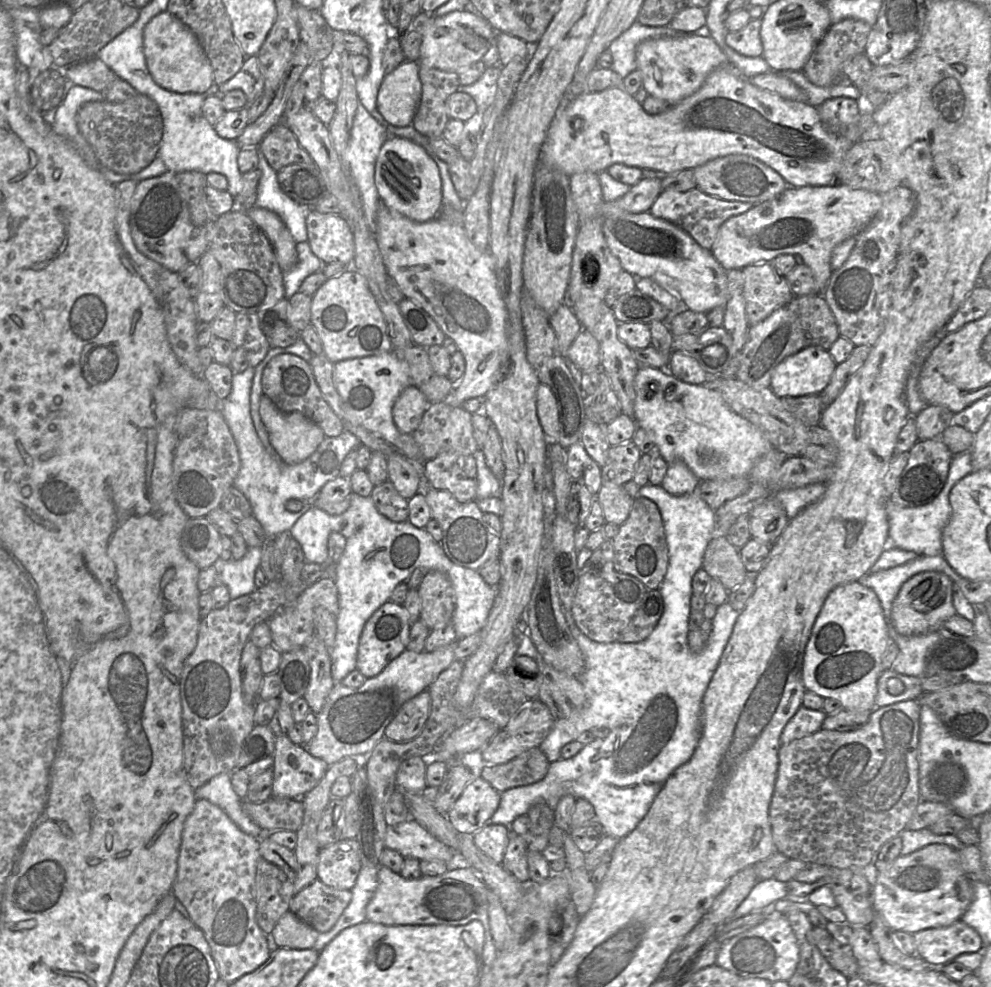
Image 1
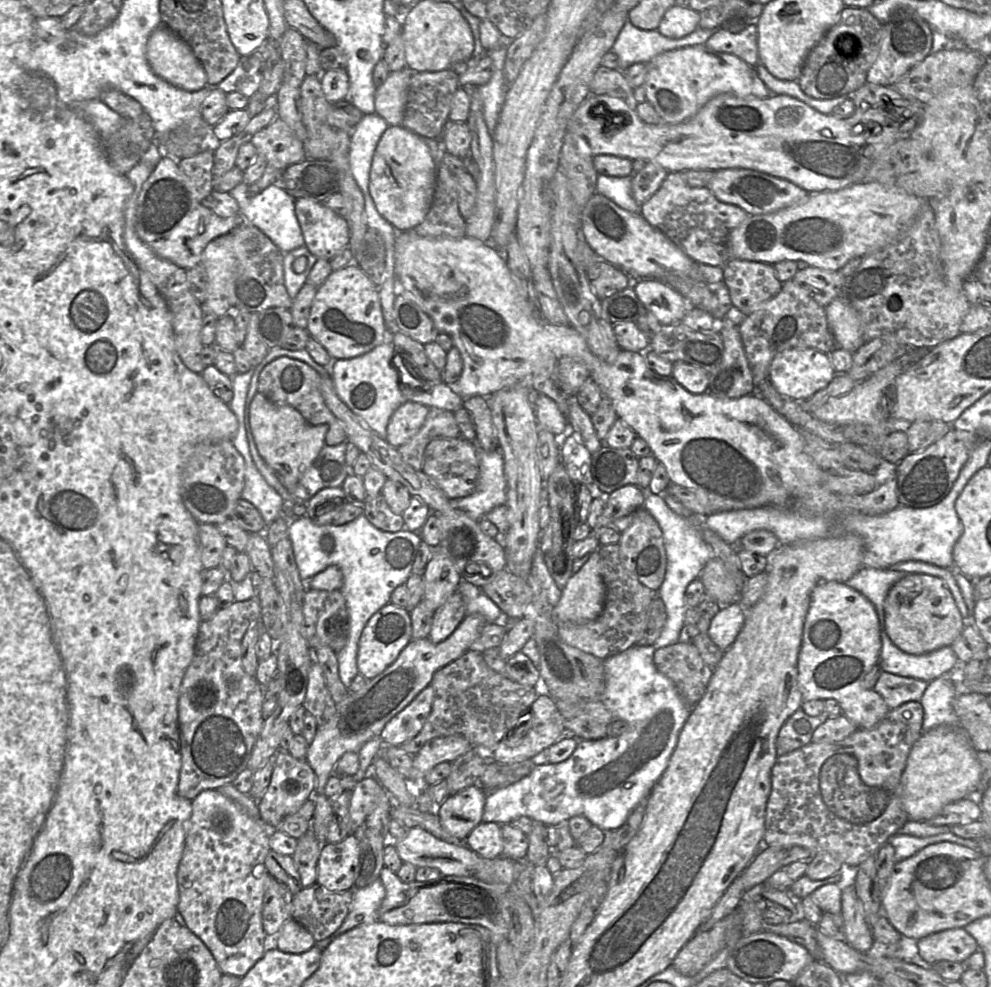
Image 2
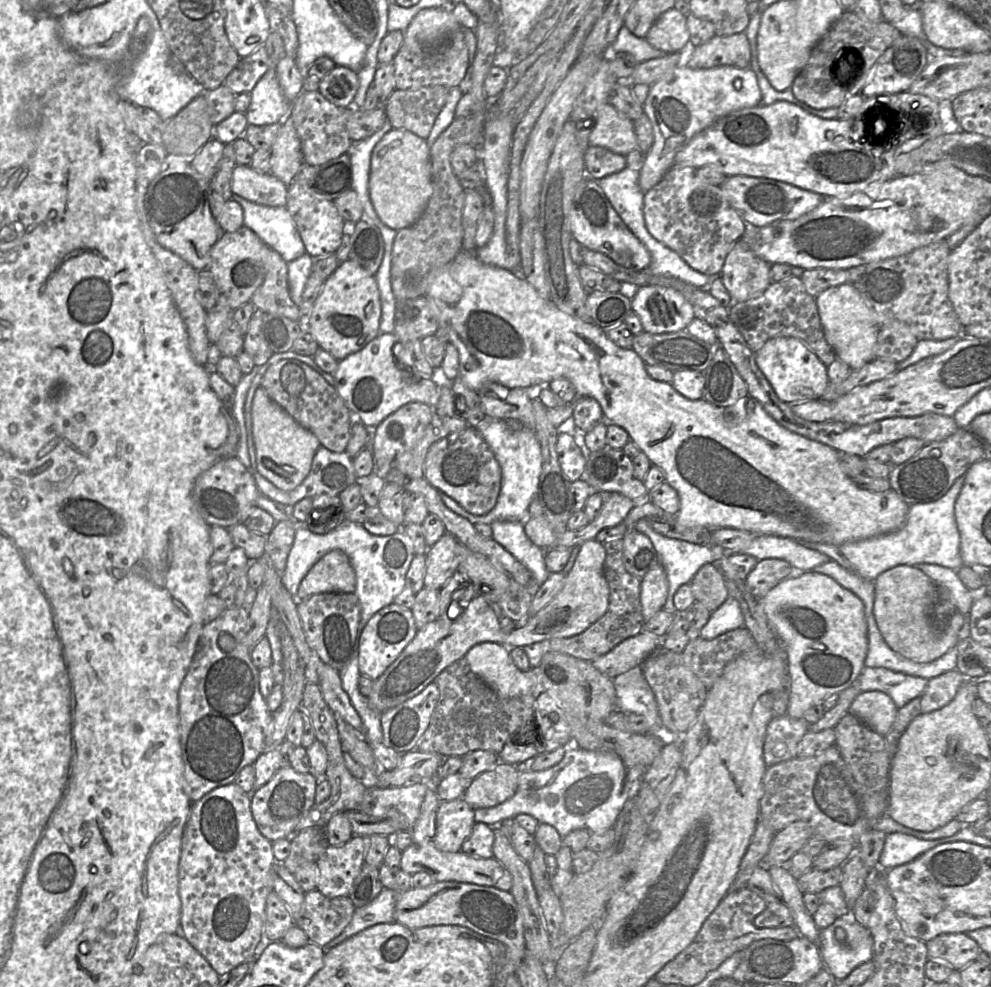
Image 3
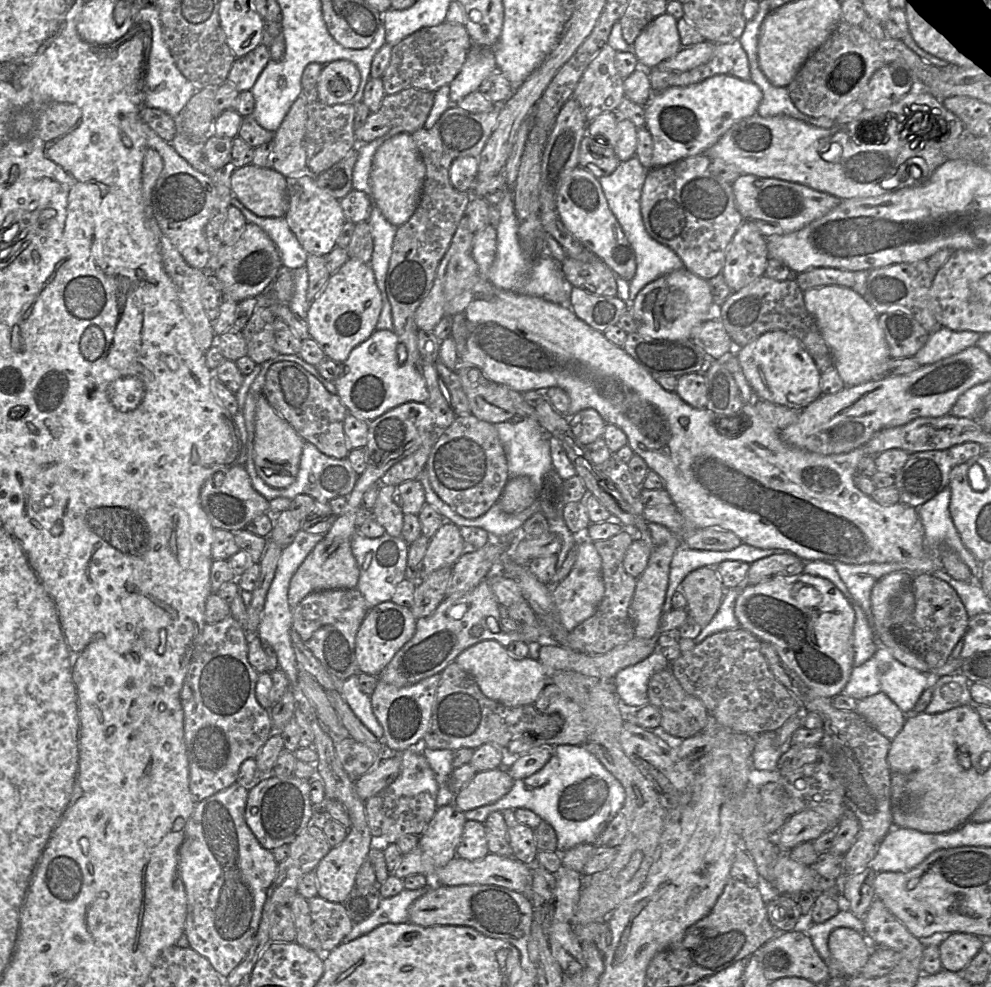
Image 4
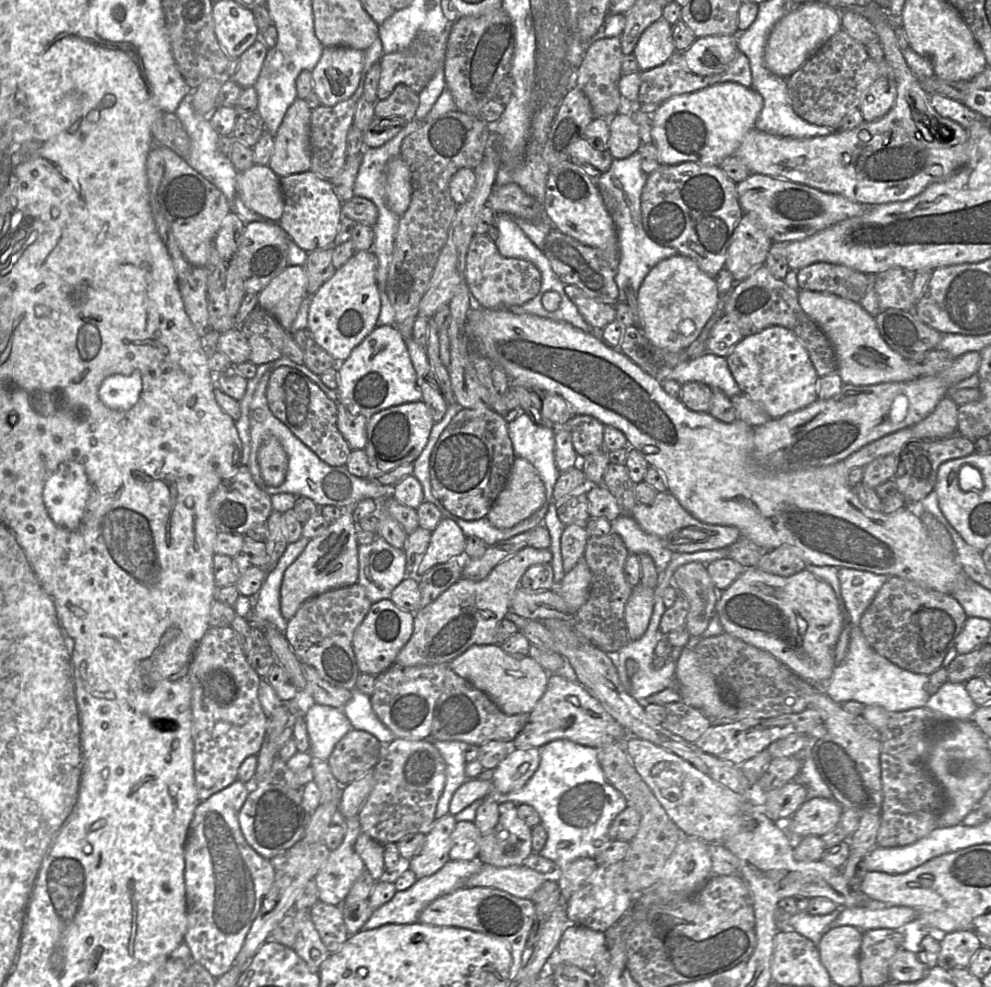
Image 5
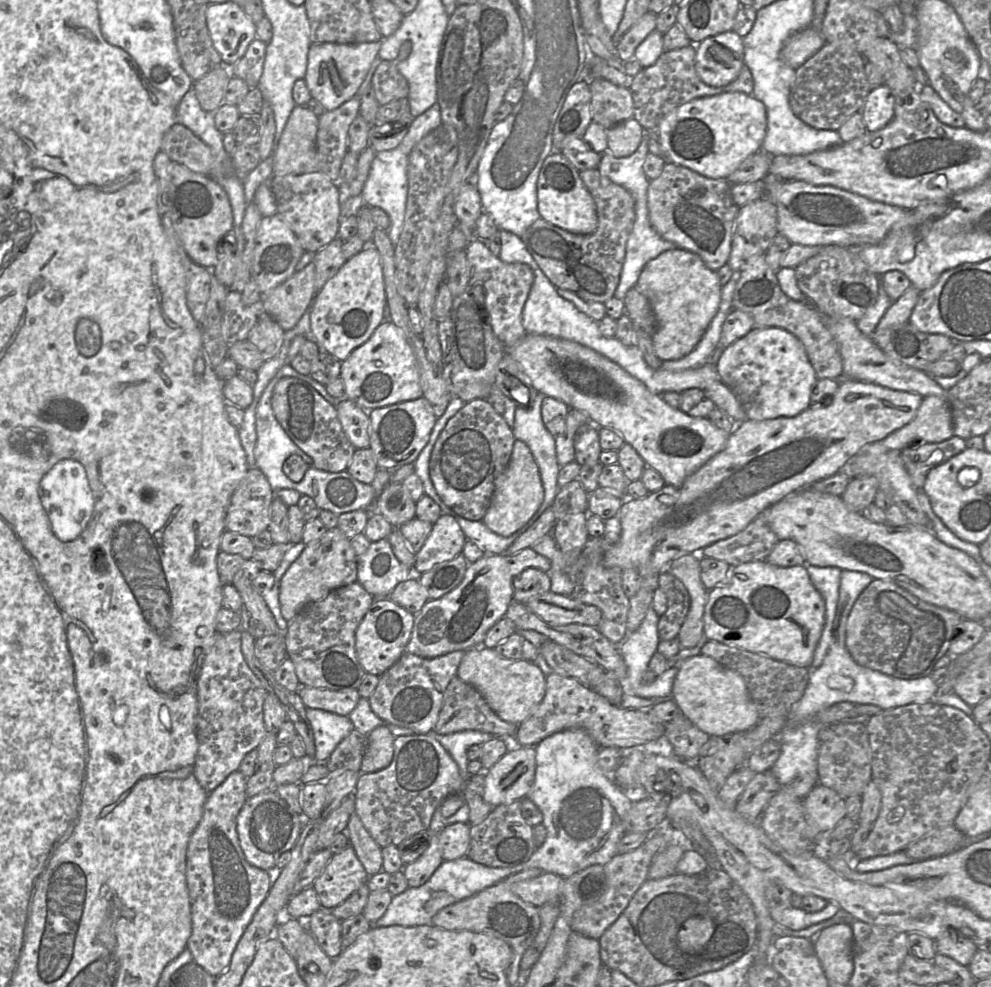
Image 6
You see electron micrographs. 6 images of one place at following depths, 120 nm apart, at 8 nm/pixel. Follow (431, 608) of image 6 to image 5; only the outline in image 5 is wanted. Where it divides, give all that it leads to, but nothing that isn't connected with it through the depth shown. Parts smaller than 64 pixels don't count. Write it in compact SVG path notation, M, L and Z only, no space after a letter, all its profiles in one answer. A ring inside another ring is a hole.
M528 545L500 562L481 581L461 578L434 602L414 613L412 636L399 652L395 664L431 666L450 663L473 645L496 644L497 626L511 610L512 597L522 576L531 566L551 561L550 549Z

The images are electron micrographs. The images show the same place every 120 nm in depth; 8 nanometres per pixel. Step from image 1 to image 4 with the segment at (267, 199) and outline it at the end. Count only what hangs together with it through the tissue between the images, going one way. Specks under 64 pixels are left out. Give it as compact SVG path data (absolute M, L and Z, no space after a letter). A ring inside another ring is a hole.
M234 195L231 198L231 205L237 207L243 213L248 223L257 224L268 234L275 243L282 265L285 268L295 270L306 264L308 253L290 229L285 216L257 216L246 208Z

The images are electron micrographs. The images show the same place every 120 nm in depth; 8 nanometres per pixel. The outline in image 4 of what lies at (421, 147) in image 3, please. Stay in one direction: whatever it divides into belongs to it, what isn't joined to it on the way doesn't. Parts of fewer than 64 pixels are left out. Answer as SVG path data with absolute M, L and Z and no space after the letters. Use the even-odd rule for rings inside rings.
M399 133L376 150L370 184L374 201L388 222L401 226L410 219L420 201L425 173L425 164L411 134Z

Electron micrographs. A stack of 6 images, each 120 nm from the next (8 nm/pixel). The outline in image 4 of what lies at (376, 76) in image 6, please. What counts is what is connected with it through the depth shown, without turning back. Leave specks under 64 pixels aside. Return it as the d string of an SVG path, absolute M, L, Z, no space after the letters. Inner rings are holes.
M444 21L440 25L415 31L392 47L389 65L381 77L385 94L393 95L407 88L436 92L440 87L449 85L460 72L472 45L471 38L463 24Z

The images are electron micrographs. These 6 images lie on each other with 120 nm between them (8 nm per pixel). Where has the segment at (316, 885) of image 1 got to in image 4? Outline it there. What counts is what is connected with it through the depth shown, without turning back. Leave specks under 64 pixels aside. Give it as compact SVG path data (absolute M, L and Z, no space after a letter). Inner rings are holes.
M317 895L309 899L308 904L312 927L322 949L333 950L342 943L354 923L349 918L343 903L333 903Z

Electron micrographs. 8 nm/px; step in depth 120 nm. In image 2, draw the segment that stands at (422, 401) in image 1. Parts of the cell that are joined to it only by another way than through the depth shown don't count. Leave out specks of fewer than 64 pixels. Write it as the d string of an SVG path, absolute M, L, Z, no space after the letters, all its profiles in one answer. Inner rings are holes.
M414 401L400 405L387 425L386 441L399 447L409 441L423 426L429 407Z

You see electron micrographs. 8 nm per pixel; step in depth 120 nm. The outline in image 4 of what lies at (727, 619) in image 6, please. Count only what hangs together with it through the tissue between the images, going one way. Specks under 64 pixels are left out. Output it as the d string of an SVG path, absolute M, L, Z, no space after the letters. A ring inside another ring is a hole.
M802 572L745 585L734 613L739 627L771 643L782 661L817 695L833 698L843 691L854 667L855 610L830 580Z

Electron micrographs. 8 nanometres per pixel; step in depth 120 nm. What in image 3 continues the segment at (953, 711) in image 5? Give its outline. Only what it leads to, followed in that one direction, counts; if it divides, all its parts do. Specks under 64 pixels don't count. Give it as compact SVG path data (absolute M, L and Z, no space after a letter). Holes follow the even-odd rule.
M957 669L928 680L921 695L921 712L930 713L948 705L967 678Z

